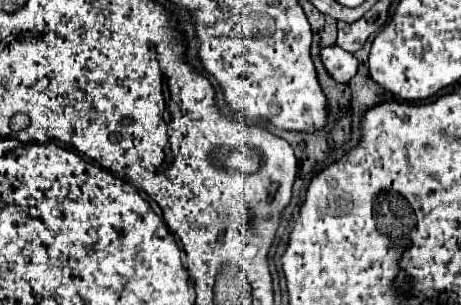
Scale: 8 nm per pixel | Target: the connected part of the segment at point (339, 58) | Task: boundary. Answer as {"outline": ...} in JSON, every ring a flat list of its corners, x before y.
{"outline":[[337,45,321,49,321,61,327,67,329,75,339,83,349,83,349,79,355,77,359,65,353,53,347,53]]}

